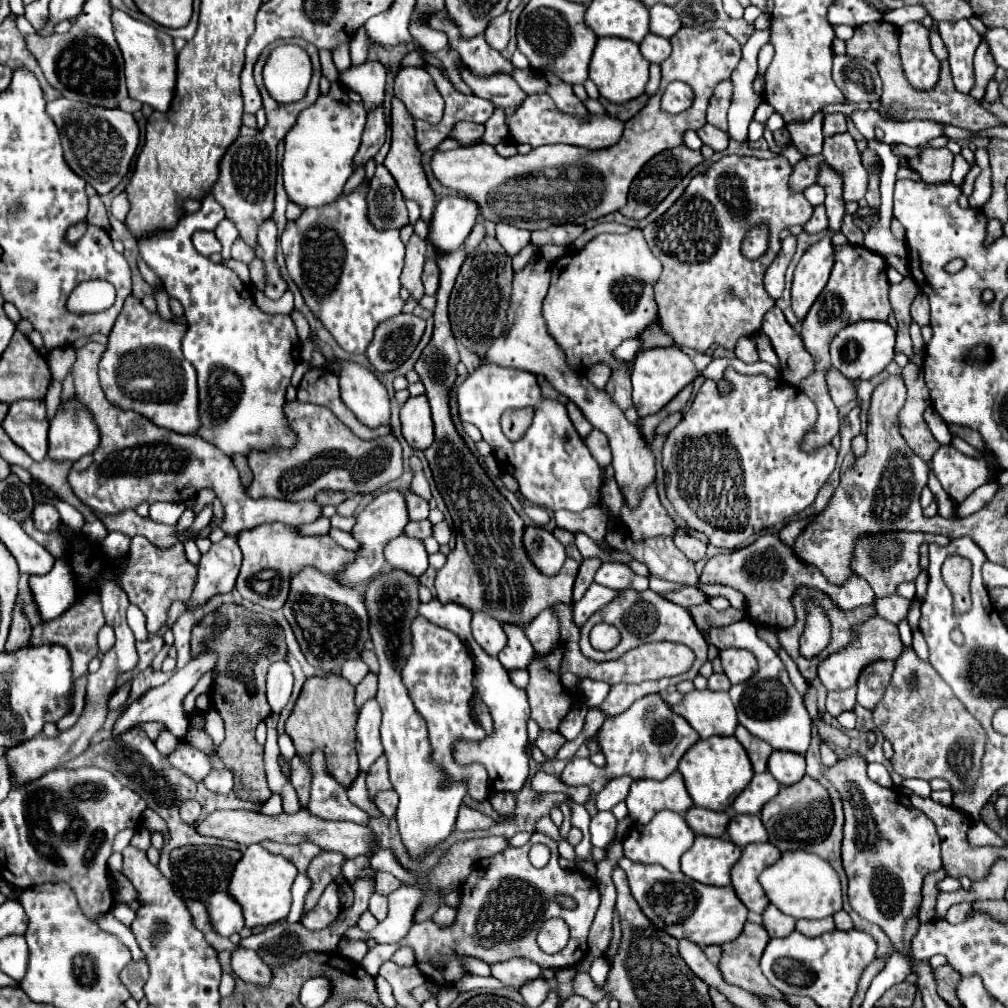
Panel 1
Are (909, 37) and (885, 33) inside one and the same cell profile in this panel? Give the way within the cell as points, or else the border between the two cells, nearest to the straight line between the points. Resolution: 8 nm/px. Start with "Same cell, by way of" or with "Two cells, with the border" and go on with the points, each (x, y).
Two cells, with the border (899, 27), (901, 69), (903, 70), (905, 81), (908, 81), (913, 89), (928, 91), (937, 86), (940, 79), (941, 62)

